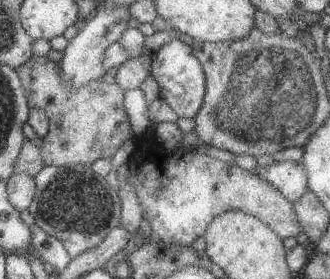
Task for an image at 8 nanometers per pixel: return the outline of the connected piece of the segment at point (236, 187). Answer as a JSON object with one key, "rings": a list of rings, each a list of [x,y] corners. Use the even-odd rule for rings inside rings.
{"rings":[[[155,124],[149,127],[149,131],[146,134],[144,139],[138,138],[141,140],[142,146],[139,146],[128,158],[128,162],[130,168],[132,169],[132,182],[134,183],[134,188],[138,193],[139,199],[142,201],[142,206],[144,207],[144,219],[148,219],[151,222],[154,231],[154,239],[163,242],[166,246],[173,245],[184,245],[191,246],[199,237],[206,235],[207,230],[209,229],[211,222],[222,213],[231,210],[243,210],[244,212],[250,213],[255,217],[264,221],[267,225],[270,225],[283,239],[285,237],[299,237],[301,233],[304,232],[304,227],[302,223],[299,221],[298,213],[295,211],[295,206],[292,201],[289,201],[279,189],[277,189],[271,182],[265,181],[259,174],[256,174],[253,171],[247,171],[245,169],[241,169],[241,167],[237,167],[237,165],[233,165],[233,163],[227,163],[214,157],[211,157],[207,154],[202,154],[197,150],[187,150],[187,149],[179,149],[175,152],[171,152],[170,150],[165,149],[159,141],[157,141],[157,137],[155,134]]]}

